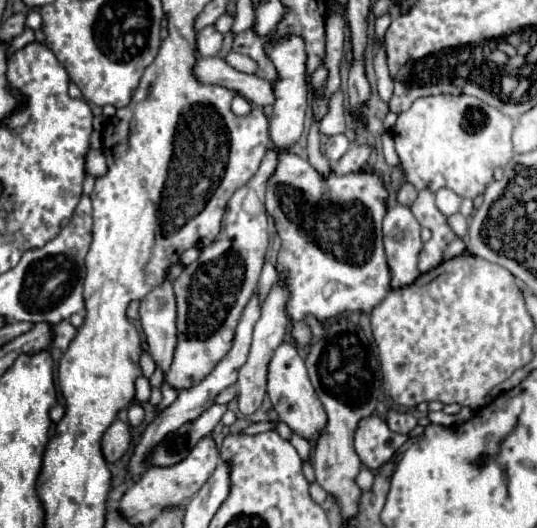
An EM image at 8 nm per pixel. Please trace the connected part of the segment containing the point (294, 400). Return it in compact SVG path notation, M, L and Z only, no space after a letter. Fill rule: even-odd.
M281 343L269 363L269 381L267 381L267 393L271 397L273 409L279 415L279 421L287 423L293 433L307 441L319 439L319 431L327 425L327 415L323 415L323 405L319 403L315 389L309 381L307 367L303 359L297 353L297 347L293 343Z

